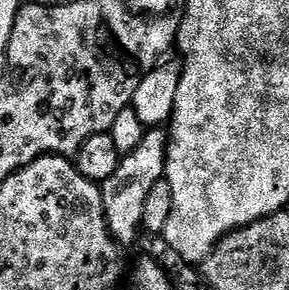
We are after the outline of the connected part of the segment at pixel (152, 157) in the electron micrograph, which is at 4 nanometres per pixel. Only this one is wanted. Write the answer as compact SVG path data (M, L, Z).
M165 127L149 129L144 134L144 138L140 138L140 146L123 155L120 166L116 166L116 174L112 174L112 178L101 181L104 218L117 244L129 246L134 239L134 243L139 239L144 214L144 198L148 198L152 186L156 186L156 182L160 182L166 175L166 147L169 141L170 137Z

